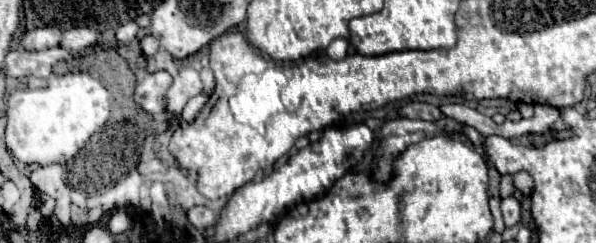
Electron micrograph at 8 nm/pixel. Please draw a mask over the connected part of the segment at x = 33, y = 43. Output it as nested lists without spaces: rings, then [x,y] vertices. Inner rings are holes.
[[[39,27],[33,31],[27,31],[21,45],[29,51],[41,51],[49,47],[59,47],[63,39],[63,31],[57,27]]]

